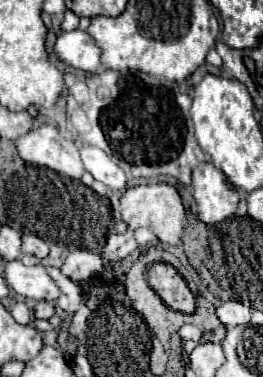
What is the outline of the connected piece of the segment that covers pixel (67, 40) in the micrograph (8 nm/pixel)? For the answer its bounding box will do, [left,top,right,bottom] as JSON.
[55,30,101,72]

